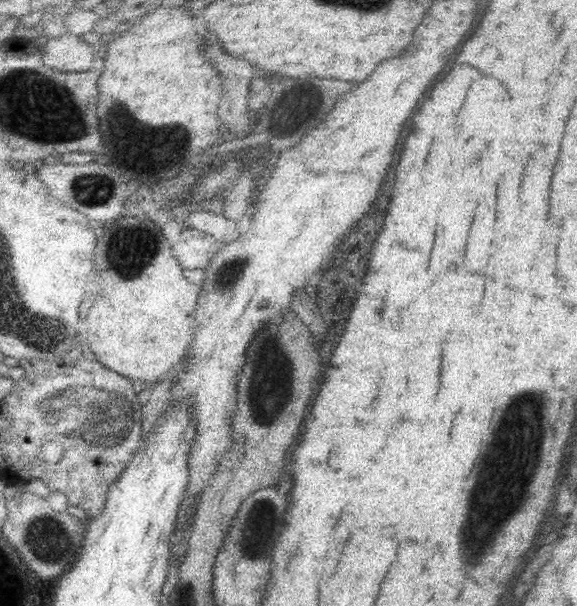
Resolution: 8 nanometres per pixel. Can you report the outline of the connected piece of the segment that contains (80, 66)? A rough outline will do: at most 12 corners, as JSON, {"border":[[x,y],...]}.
{"border":[[70,32],[40,49],[46,67],[91,71],[96,48]]}

